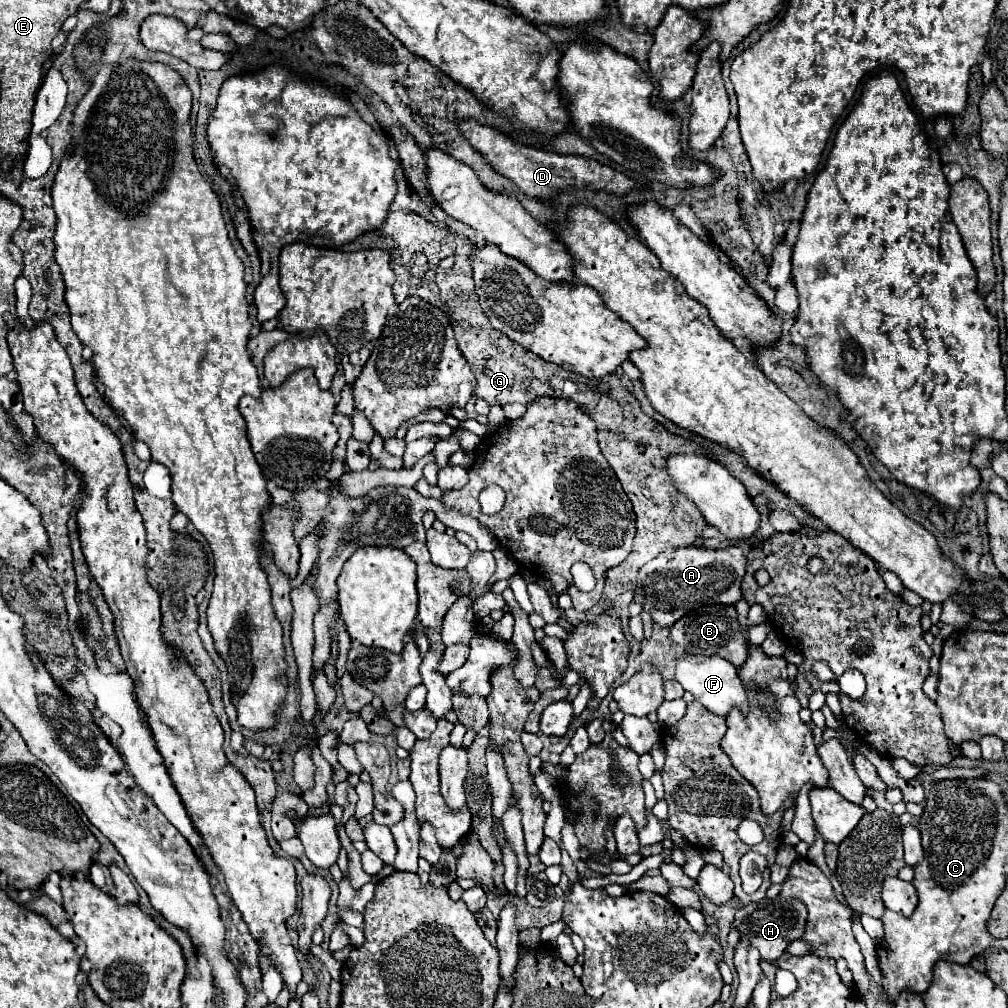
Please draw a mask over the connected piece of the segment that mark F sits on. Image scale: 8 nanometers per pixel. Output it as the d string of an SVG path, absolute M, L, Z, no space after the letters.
M687 654L679 656L675 660L675 680L695 696L697 702L701 702L707 710L727 716L731 708L739 708L747 712L747 692L743 682L737 678L737 668L723 660L721 656L701 656L701 654Z

